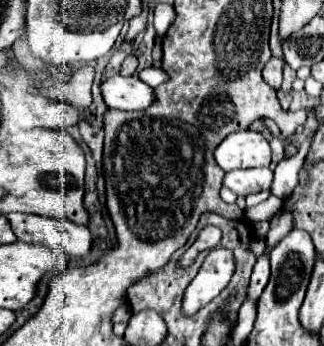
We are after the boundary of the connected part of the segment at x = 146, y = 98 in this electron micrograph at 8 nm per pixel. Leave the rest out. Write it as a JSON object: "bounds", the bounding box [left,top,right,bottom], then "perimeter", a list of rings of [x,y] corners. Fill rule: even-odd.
{"bounds":[101,76,155,110],"perimeter":[[[113,76],[101,84],[103,100],[117,110],[147,110],[155,102],[155,90],[137,76]]]}

